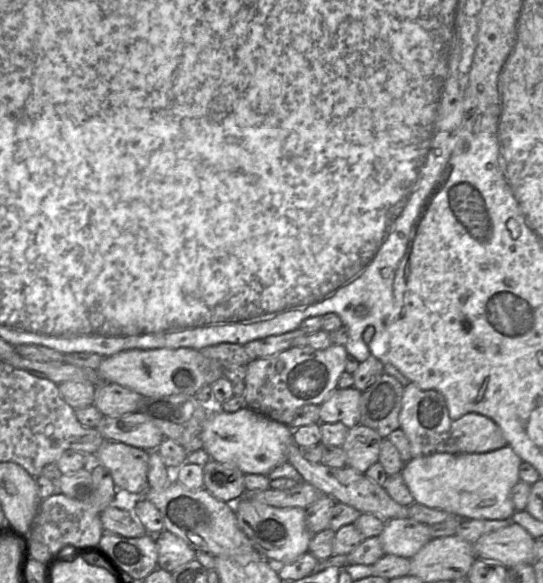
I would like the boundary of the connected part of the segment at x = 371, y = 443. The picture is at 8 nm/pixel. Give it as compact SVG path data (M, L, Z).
M361 424L349 429L342 445L347 455L347 466L365 474L379 461L383 439L377 431Z

